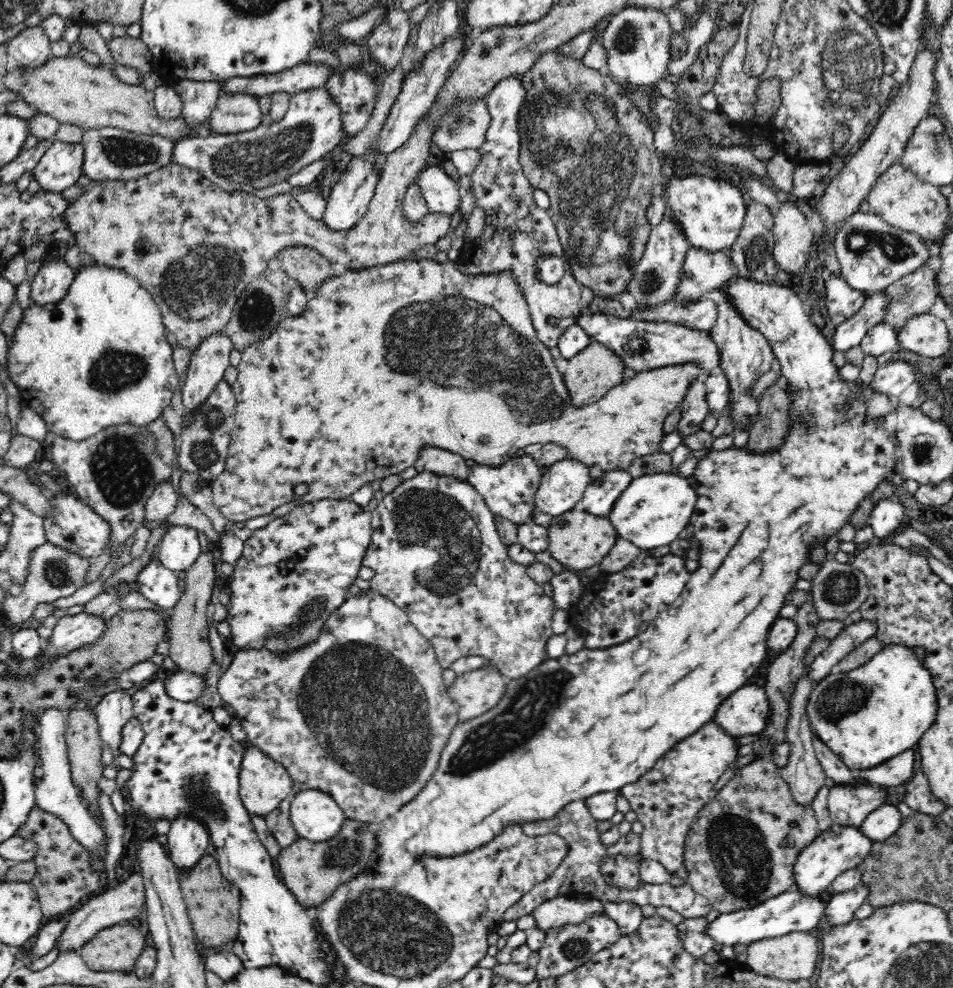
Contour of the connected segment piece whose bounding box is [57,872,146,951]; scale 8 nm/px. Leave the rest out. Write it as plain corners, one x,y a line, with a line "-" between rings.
138,872
83,901
82,906
69,916
65,931
57,940
57,946
61,951
68,950
68,948
79,951
82,945
88,942
88,939
98,934
103,928
118,924
122,920
139,919
144,916
146,911
145,904
146,897
143,878
140,872

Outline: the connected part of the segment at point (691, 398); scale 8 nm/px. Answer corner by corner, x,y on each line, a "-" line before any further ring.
703,375
698,376
696,380
692,380
692,384
688,386
686,396
684,396
684,400
680,404
682,407
682,416
677,426
677,430
684,437
702,430
700,426
704,420
704,416
709,412
706,393

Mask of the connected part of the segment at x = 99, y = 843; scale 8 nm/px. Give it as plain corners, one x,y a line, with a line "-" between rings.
56,708
46,709
39,718
39,772
41,779
35,784
35,803
42,811
46,811
54,816
60,817
64,824
68,826
72,836
87,850
95,850
101,856
106,854
107,843
104,842
106,836
102,827
90,815
87,806
81,802
80,795
74,786
71,777
71,768
68,762
67,745
67,721
66,712

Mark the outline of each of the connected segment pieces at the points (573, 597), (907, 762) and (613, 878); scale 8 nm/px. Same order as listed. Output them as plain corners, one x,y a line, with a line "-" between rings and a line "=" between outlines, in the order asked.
564,571
555,574
551,578
554,593
552,601
554,603
554,611
569,610
569,608
583,599
586,587
571,571
=
911,748
898,756
889,758
878,766
856,772
858,779
886,786
886,788
905,785
913,777
914,753
=
622,855
606,857
601,871
607,882
627,888
636,887
642,880
639,875
639,863
636,859
624,859

